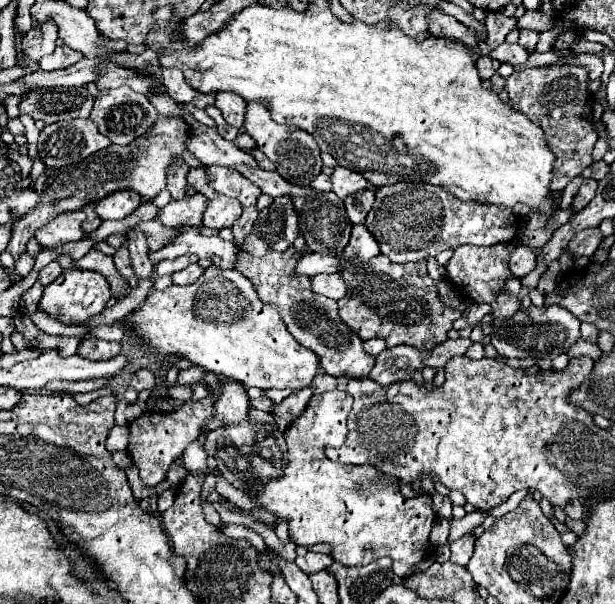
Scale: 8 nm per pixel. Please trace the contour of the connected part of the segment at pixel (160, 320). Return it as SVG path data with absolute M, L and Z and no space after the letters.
M210 266L194 284L154 290L138 310L126 316L126 324L150 350L186 358L208 372L236 378L246 388L300 390L310 386L318 372L316 354L288 334L276 308L264 304L252 282L238 270Z

